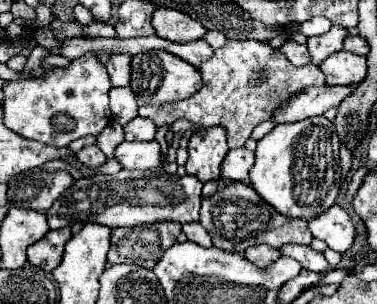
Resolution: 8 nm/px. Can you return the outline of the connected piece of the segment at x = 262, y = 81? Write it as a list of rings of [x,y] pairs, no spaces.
[[[226,40],[226,44],[200,66],[200,74],[202,88],[192,98],[170,104],[142,106],[138,114],[142,118],[150,118],[158,128],[170,126],[178,118],[184,118],[202,128],[222,126],[228,132],[228,146],[242,148],[252,130],[260,122],[270,120],[282,102],[286,102],[296,92],[324,84],[324,76],[318,66],[308,64],[298,68],[290,64],[286,56],[276,52],[276,48],[254,40]]]

